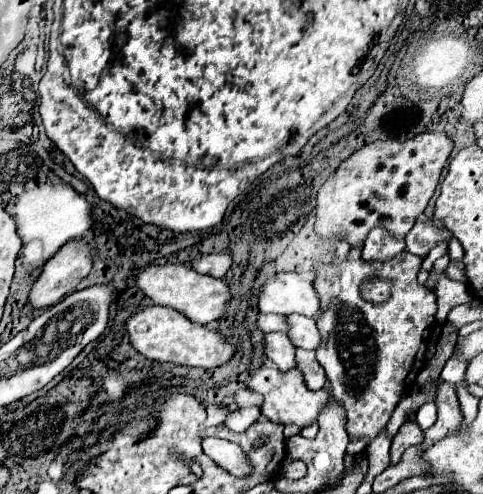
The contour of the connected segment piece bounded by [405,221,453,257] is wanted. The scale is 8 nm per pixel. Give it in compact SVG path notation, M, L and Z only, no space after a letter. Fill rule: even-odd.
M417 221L415 227L411 229L411 233L407 235L405 243L407 243L407 251L411 251L413 255L419 255L419 257L425 257L435 245L449 243L449 239L453 239L453 233L449 229L439 229L431 223Z

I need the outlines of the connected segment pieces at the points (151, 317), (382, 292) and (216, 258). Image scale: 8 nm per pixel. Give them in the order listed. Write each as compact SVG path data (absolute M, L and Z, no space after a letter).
M149 305L127 321L131 345L147 359L171 361L189 367L221 367L235 355L235 347L217 329L195 323L187 315L161 305Z
M371 279L363 283L363 297L367 301L373 303L383 303L389 299L389 289L391 289L391 281L381 281L381 279Z
M217 253L217 255L203 255L197 261L191 261L191 267L197 269L199 273L215 275L215 277L225 277L225 273L231 269L231 255L229 253Z

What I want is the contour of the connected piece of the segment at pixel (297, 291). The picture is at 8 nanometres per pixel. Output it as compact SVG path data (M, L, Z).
M277 273L273 279L269 279L259 295L259 309L261 313L277 313L277 315L307 315L317 317L321 313L321 301L317 291L313 289L311 273Z

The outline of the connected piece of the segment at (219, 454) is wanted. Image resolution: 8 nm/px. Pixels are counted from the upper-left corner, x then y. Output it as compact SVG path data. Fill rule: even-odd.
M207 437L207 439L203 439L203 451L217 465L221 465L223 469L227 469L229 473L233 473L237 477L239 477L239 473L251 473L249 457L235 443L215 439L215 437Z

